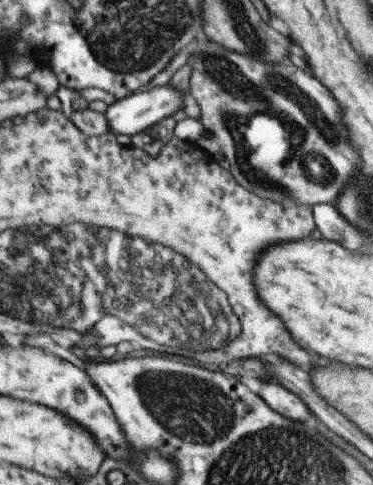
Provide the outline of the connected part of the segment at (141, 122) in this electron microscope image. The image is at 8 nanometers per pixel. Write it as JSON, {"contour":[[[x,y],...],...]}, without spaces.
{"contour":[[[166,84],[112,103],[105,115],[112,132],[133,137],[192,102],[190,93],[184,95],[173,85]]]}

